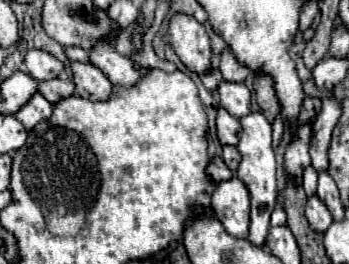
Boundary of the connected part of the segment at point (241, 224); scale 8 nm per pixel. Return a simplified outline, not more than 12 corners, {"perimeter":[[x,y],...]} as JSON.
{"perimeter":[[236,176],[216,186],[212,212],[246,238],[250,196]]}

